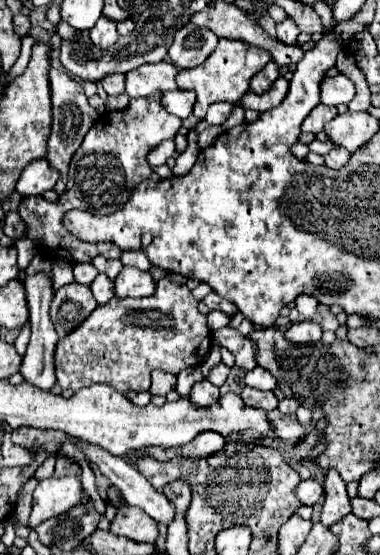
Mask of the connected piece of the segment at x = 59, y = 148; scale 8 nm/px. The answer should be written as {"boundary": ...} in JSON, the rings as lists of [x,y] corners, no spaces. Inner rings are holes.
{"boundary":[[[51,68],[49,70],[49,84],[51,84],[51,102],[53,102],[53,130],[51,130],[51,136],[47,140],[47,160],[49,160],[49,164],[53,164],[53,168],[57,168],[61,172],[61,178],[53,188],[61,196],[61,192],[65,192],[67,168],[69,168],[71,156],[81,146],[85,134],[93,126],[93,122],[99,118],[99,114],[87,104],[87,98],[85,98],[81,84],[73,76],[69,76],[69,72]]]}

